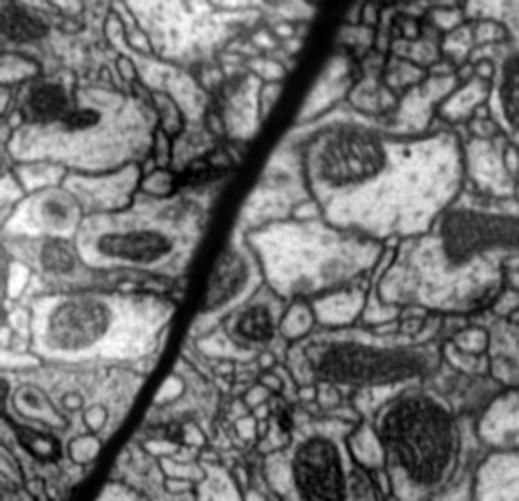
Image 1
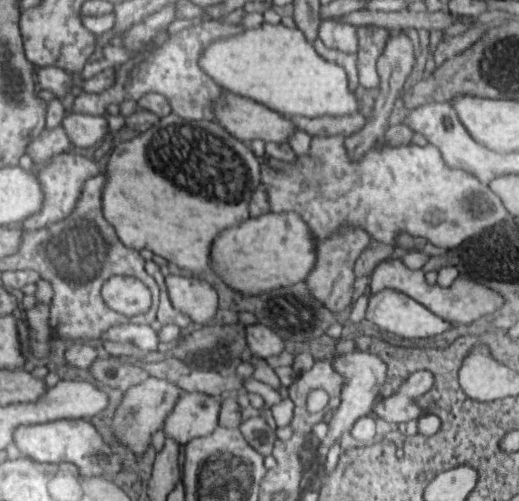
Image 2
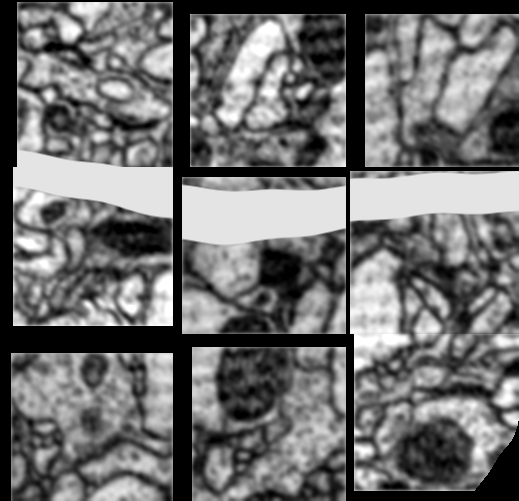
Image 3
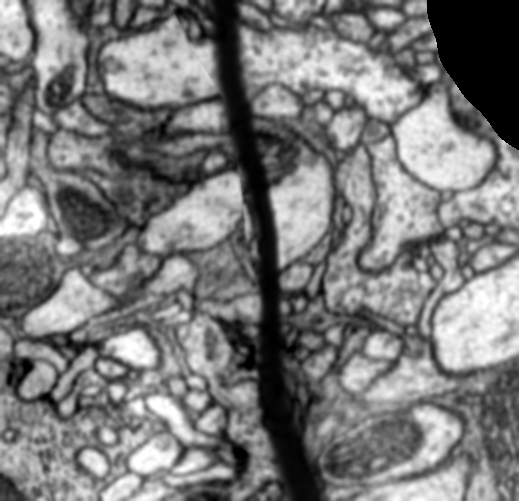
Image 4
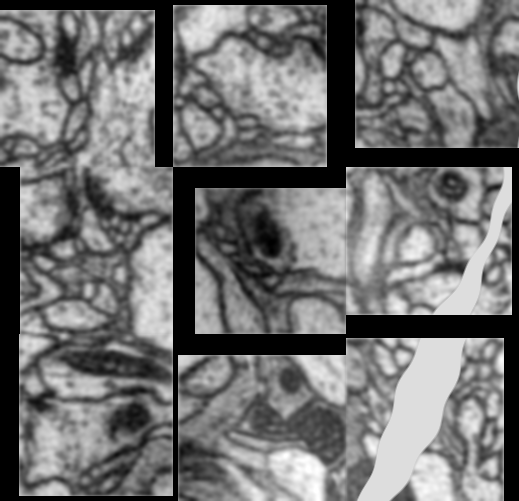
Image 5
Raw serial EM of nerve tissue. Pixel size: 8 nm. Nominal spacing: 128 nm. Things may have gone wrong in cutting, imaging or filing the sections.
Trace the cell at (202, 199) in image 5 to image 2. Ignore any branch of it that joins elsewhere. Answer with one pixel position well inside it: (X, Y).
(154, 103)

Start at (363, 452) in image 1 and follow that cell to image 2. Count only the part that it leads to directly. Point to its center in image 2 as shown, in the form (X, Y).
(196, 415)

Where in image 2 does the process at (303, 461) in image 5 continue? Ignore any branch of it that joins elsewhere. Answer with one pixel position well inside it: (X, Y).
(396, 189)

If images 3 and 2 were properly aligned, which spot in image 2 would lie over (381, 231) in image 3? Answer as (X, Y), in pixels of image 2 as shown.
(391, 120)

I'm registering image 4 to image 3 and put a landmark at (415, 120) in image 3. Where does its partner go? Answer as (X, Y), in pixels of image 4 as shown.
(30, 141)

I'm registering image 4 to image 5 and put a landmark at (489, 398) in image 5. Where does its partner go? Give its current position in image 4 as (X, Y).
(135, 370)

